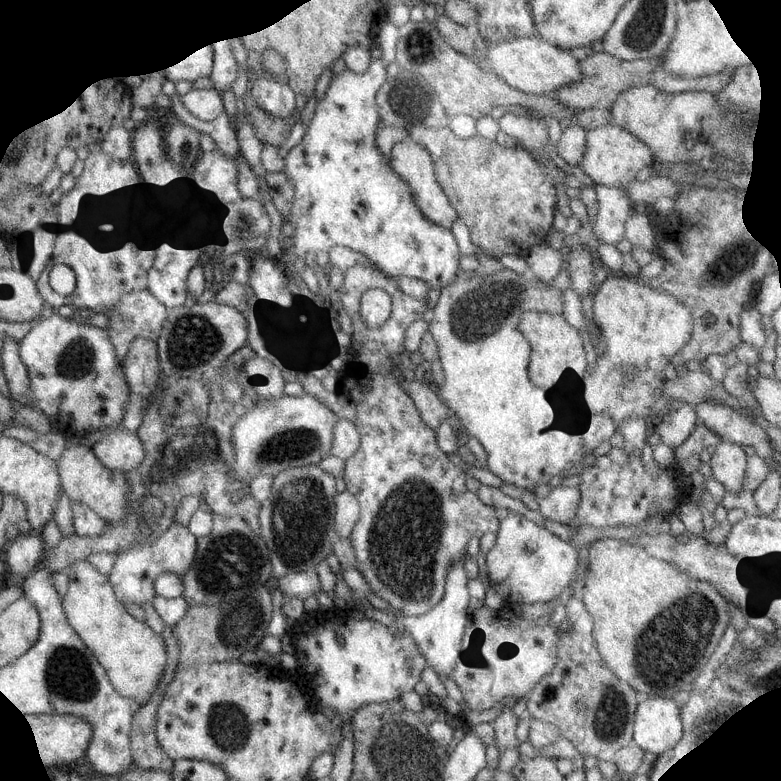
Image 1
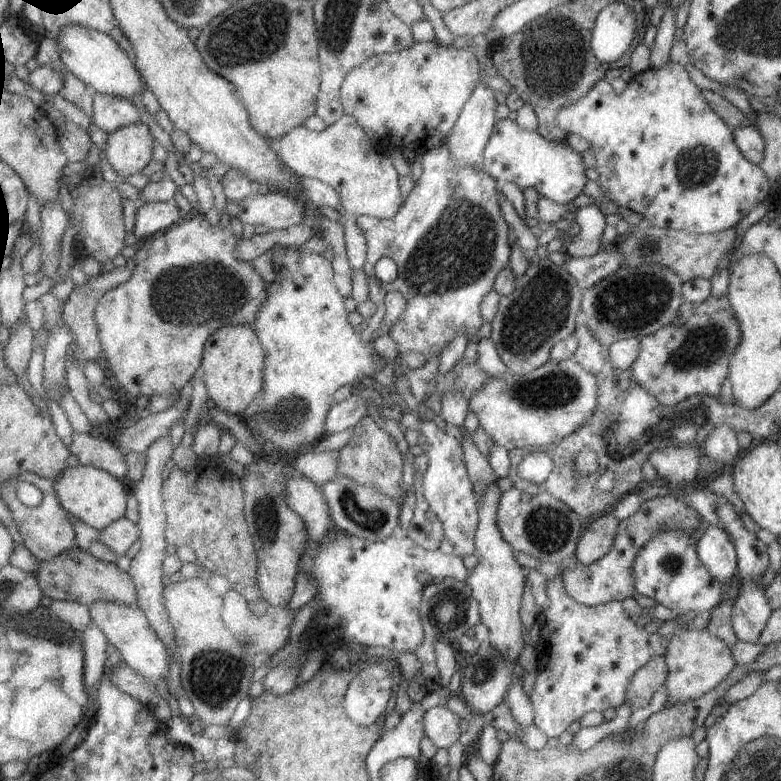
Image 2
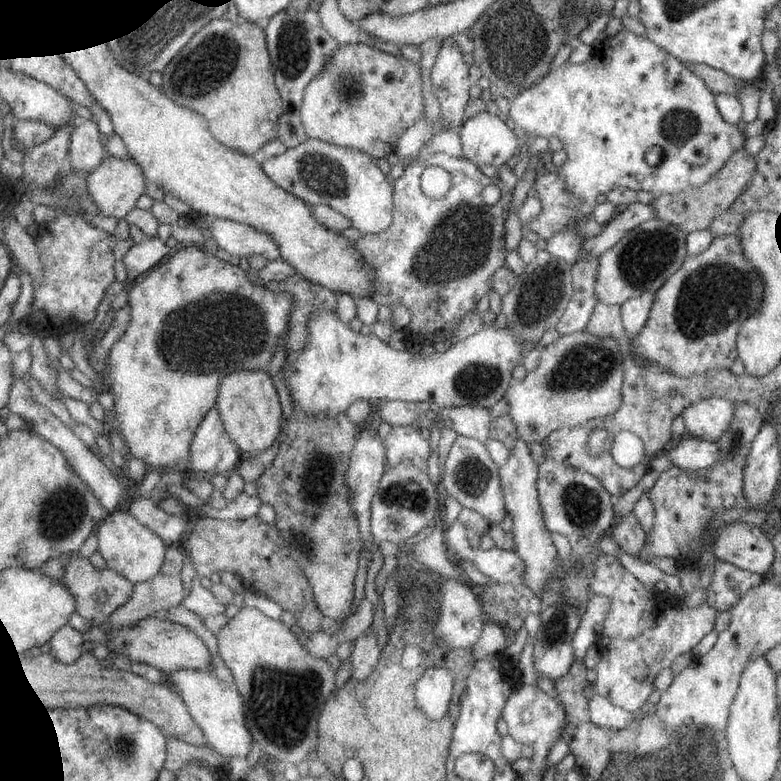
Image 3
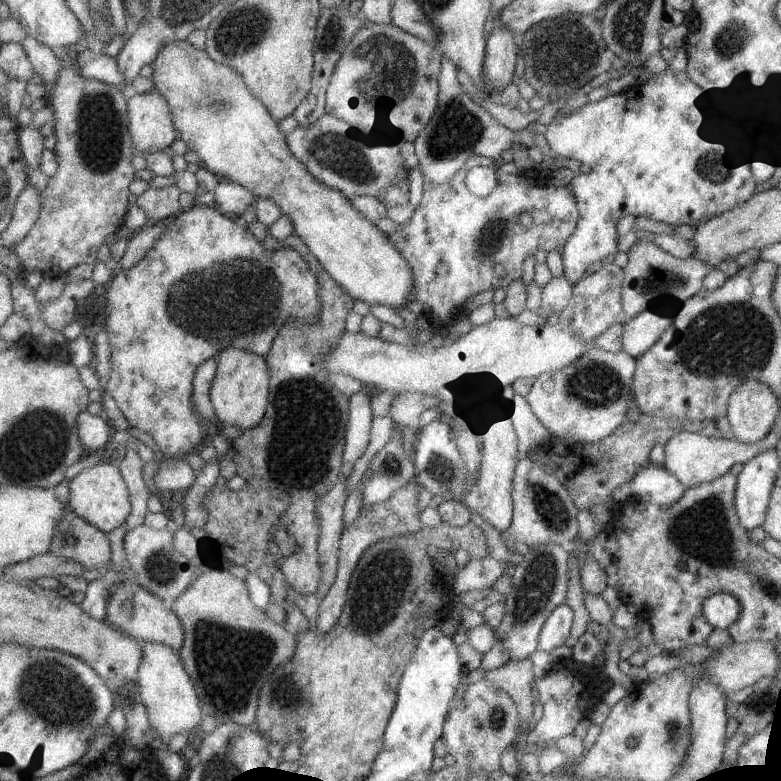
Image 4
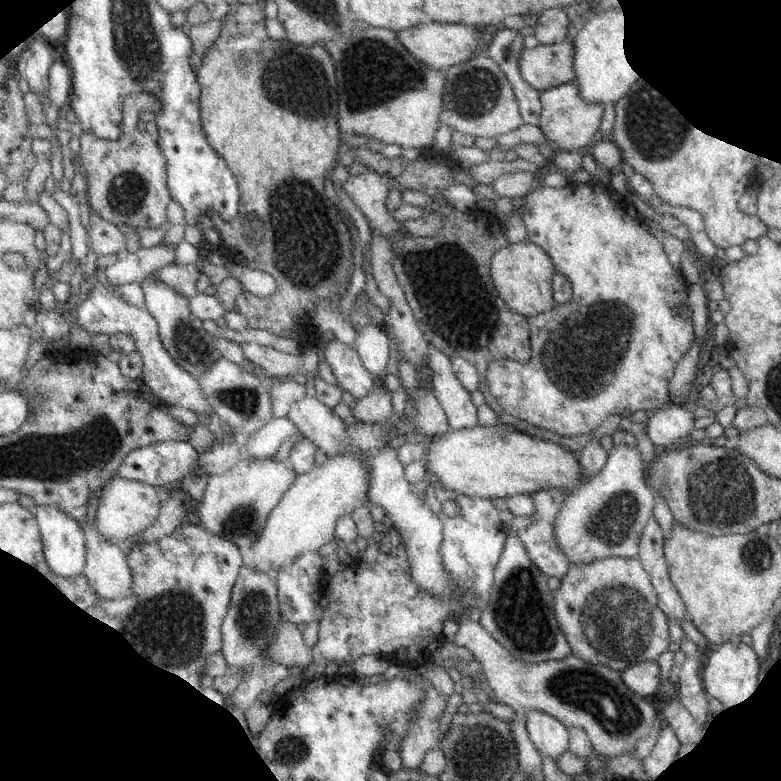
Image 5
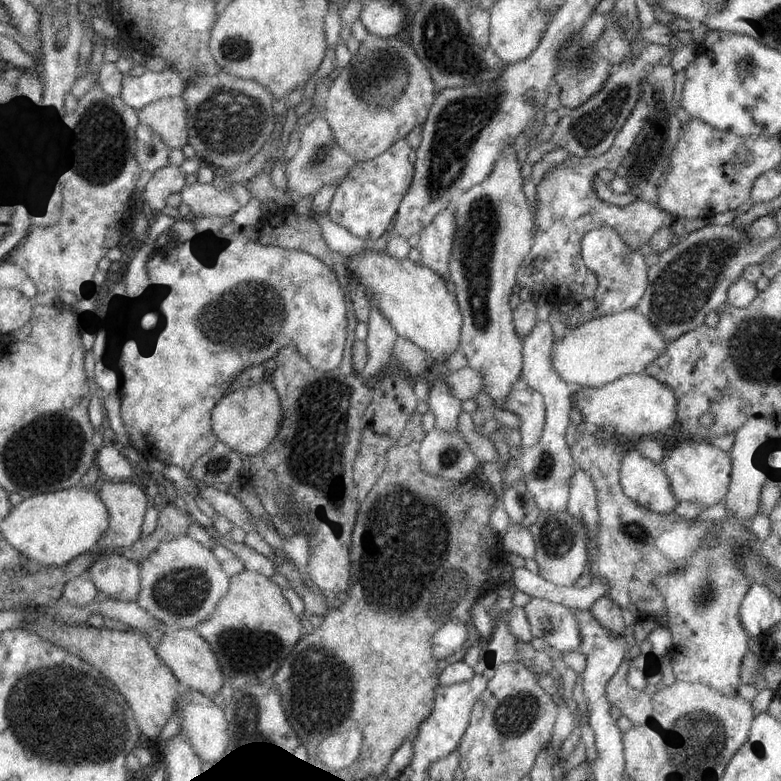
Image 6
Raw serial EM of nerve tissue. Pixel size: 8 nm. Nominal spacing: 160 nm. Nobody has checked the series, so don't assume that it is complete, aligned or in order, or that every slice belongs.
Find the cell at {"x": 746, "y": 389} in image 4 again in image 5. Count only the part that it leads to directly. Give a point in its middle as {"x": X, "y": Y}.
{"x": 106, "y": 569}

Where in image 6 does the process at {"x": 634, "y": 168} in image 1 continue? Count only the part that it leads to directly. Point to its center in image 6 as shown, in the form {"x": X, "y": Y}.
{"x": 126, "y": 503}

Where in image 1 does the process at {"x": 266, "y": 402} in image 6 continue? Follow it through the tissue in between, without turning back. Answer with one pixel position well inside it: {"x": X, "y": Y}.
{"x": 558, "y": 361}

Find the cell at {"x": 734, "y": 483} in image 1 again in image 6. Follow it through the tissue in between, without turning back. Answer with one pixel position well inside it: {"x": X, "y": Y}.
{"x": 167, "y": 118}

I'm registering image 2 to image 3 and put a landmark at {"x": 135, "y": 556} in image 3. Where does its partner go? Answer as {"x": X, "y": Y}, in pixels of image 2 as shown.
{"x": 101, "y": 504}

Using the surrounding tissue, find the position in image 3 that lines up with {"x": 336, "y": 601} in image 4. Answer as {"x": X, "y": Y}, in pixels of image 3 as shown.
{"x": 383, "y": 615}

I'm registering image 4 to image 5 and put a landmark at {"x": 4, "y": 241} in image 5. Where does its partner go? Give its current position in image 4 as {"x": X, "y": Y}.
{"x": 627, "y": 749}

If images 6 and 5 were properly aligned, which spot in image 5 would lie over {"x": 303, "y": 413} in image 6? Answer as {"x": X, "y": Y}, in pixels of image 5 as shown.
{"x": 478, "y": 309}

